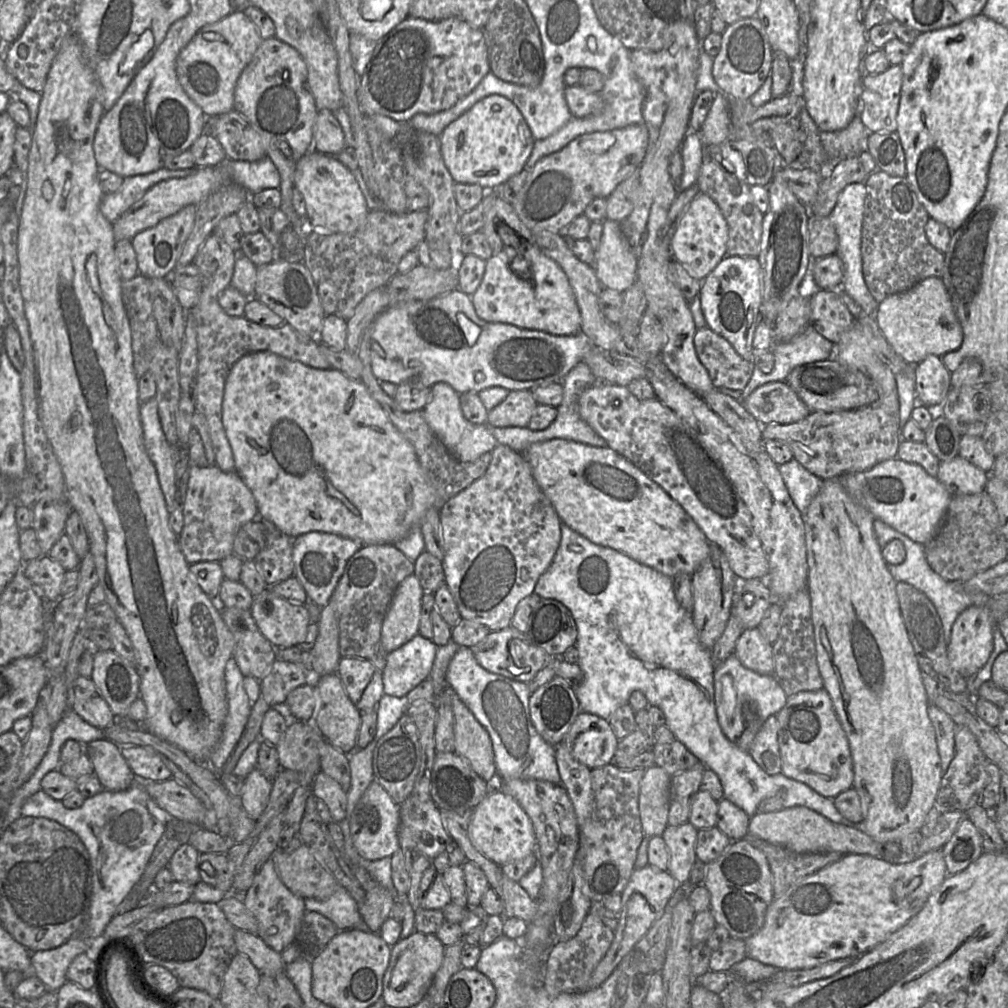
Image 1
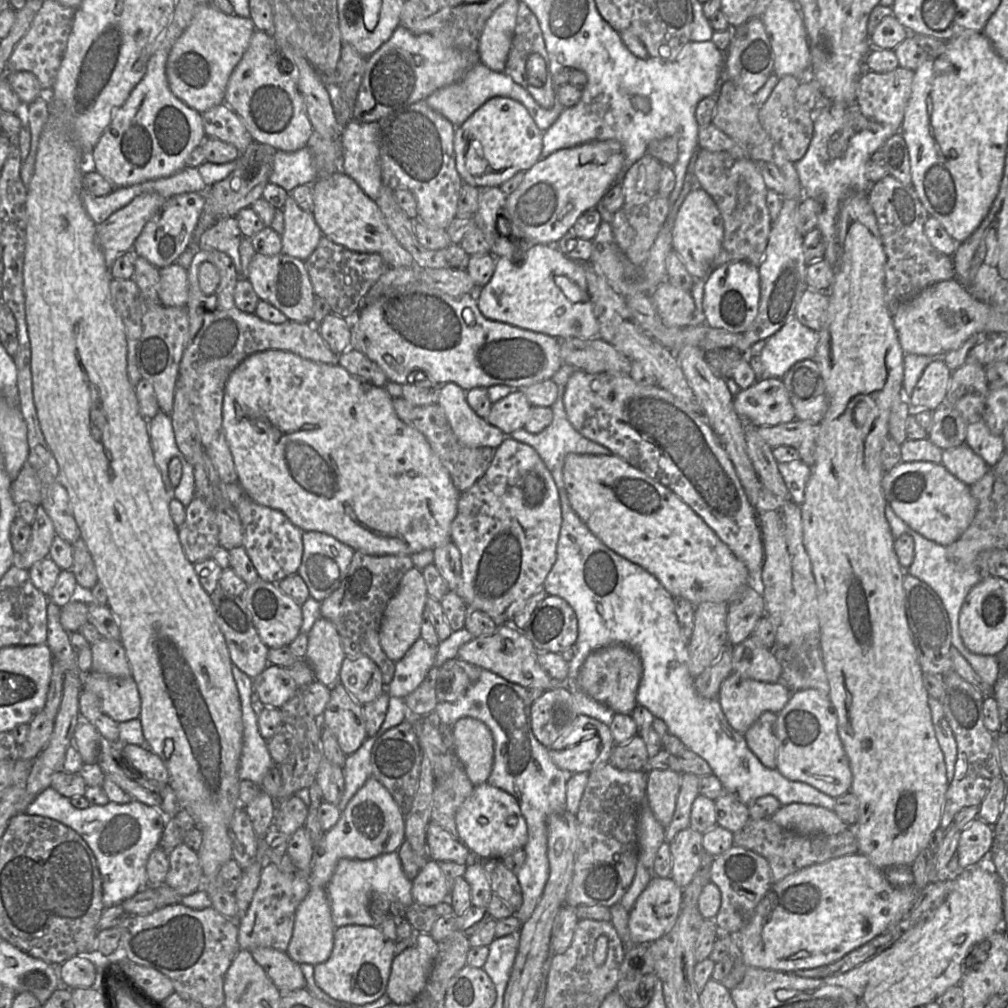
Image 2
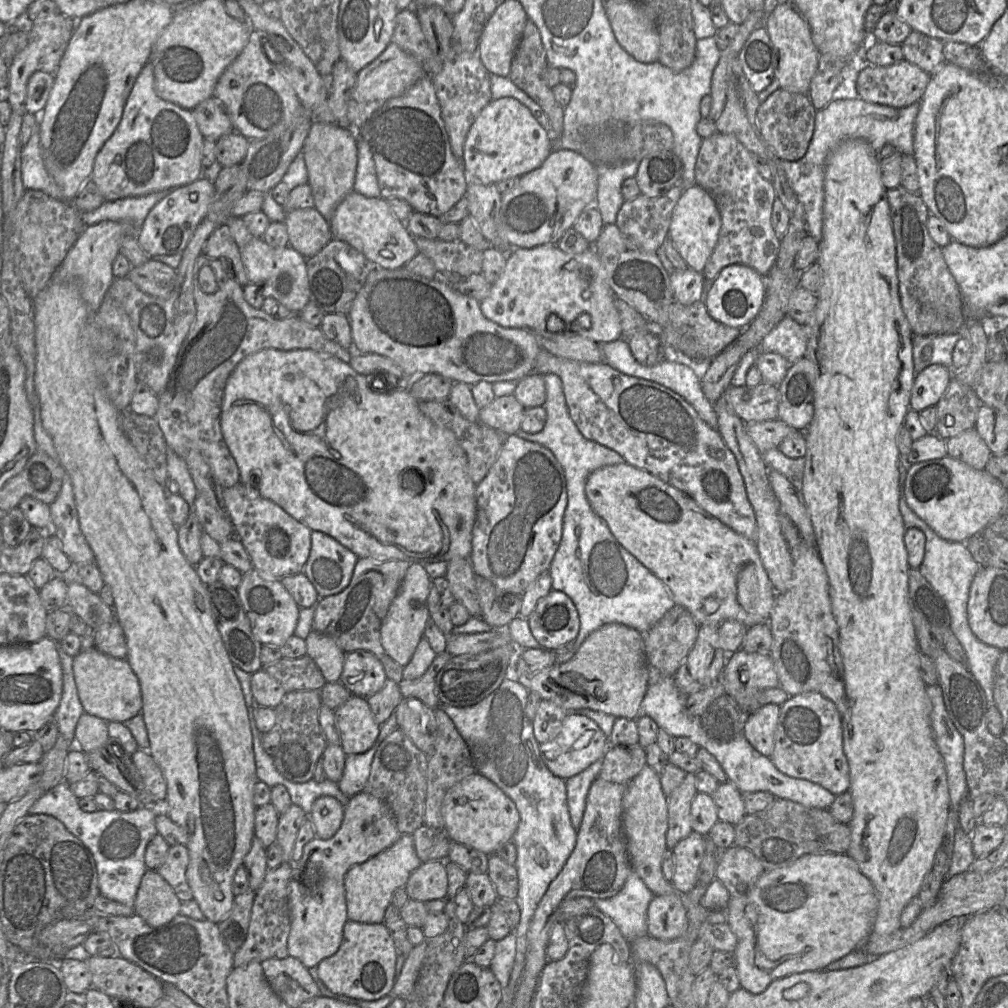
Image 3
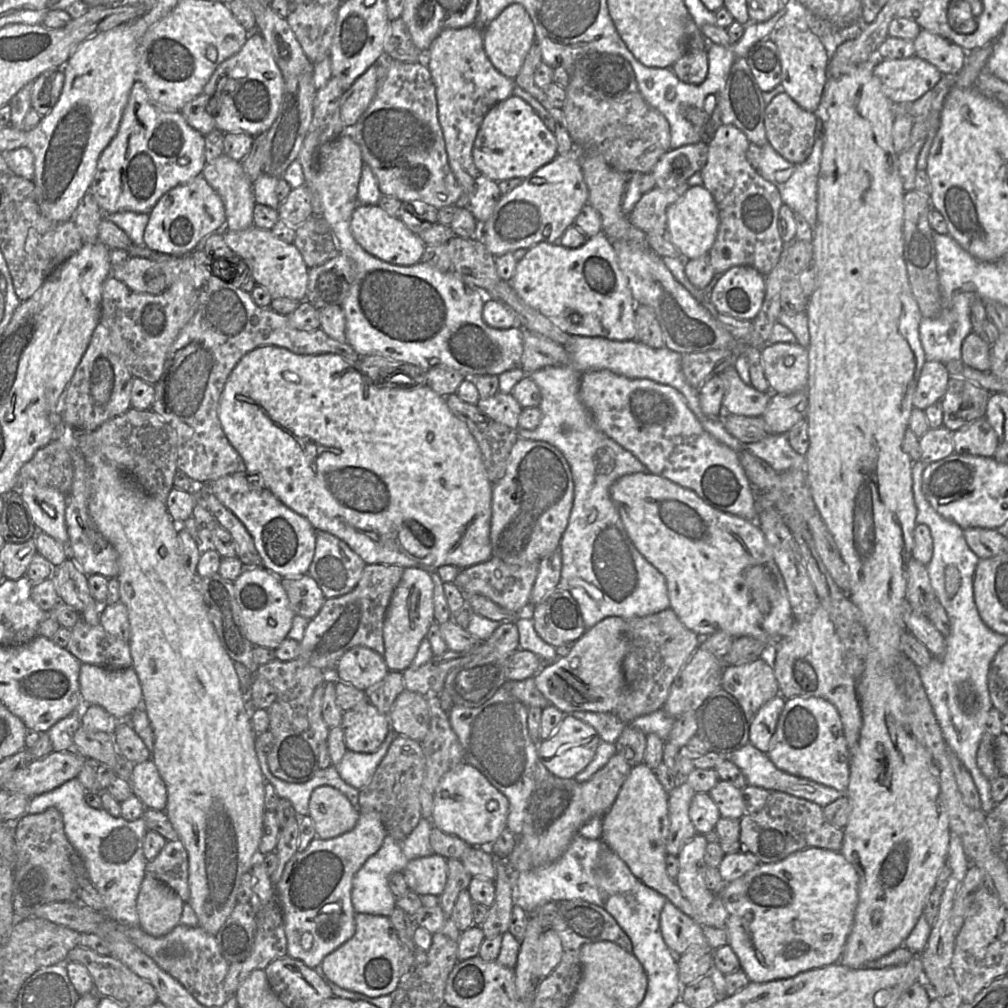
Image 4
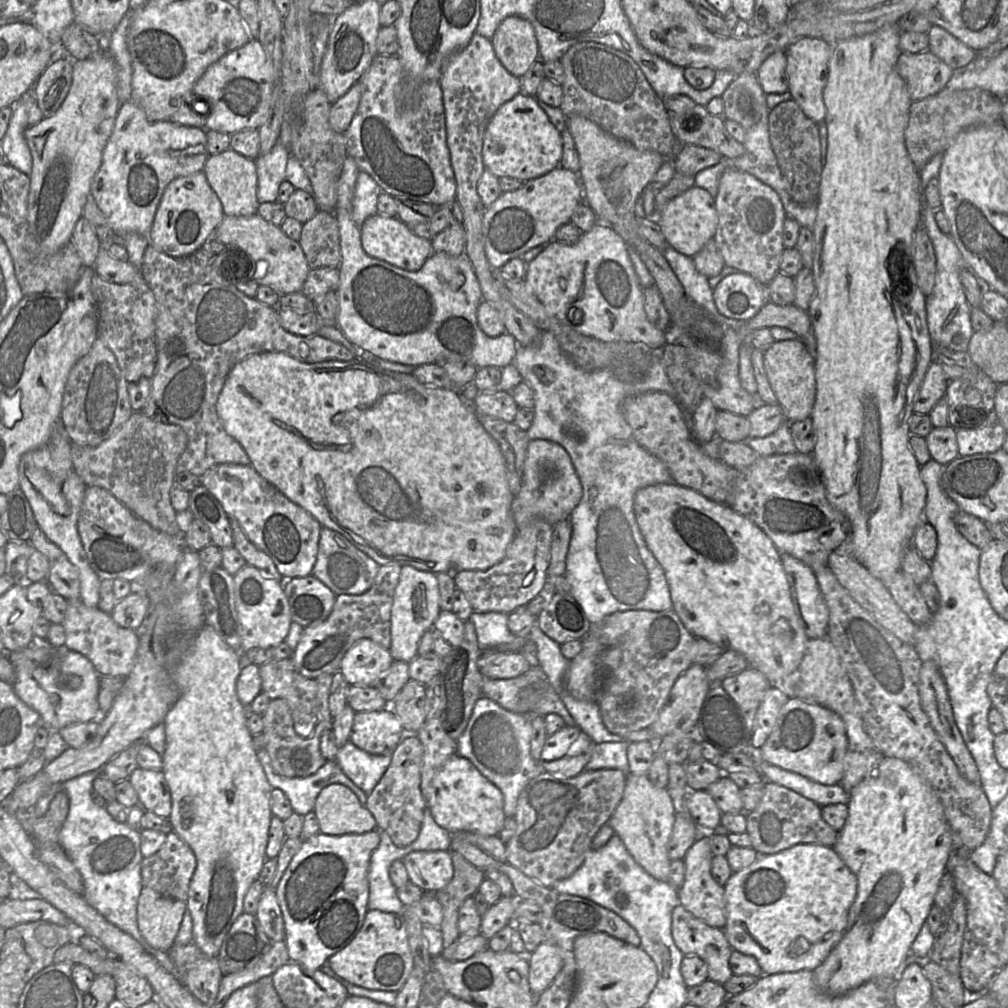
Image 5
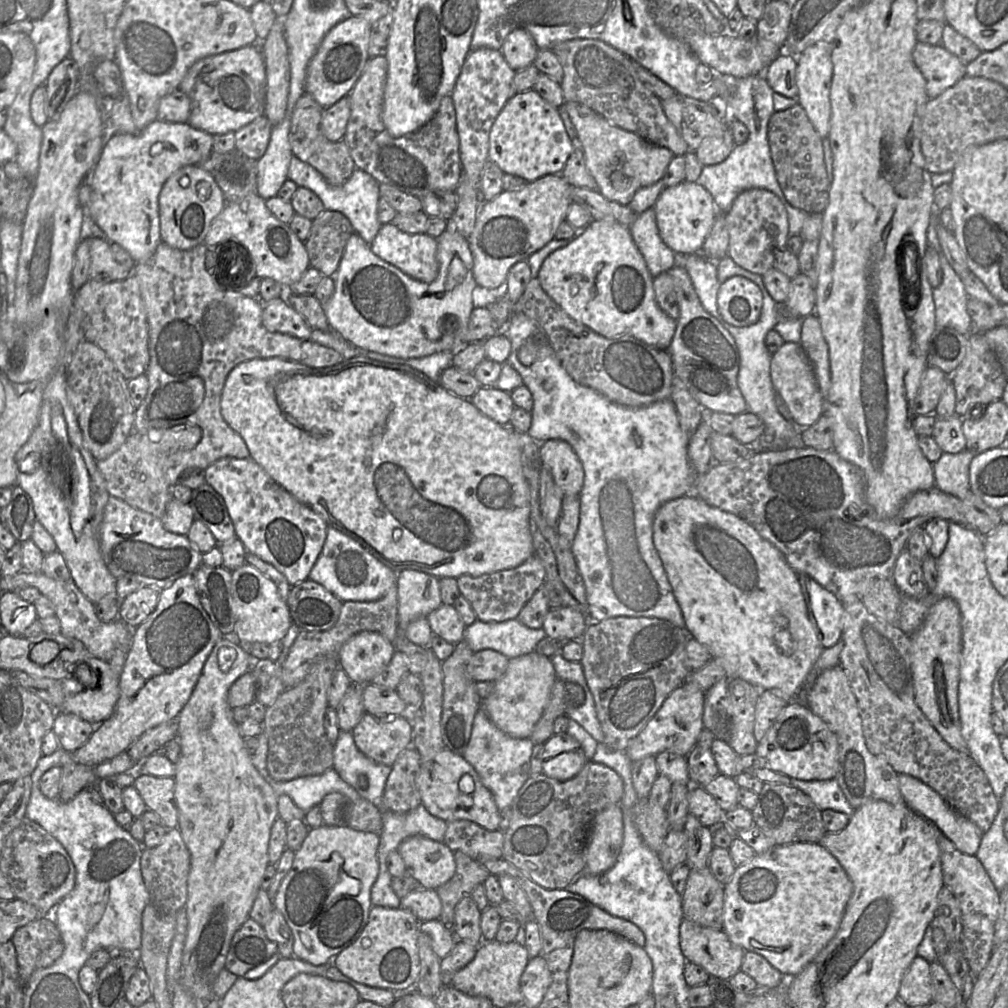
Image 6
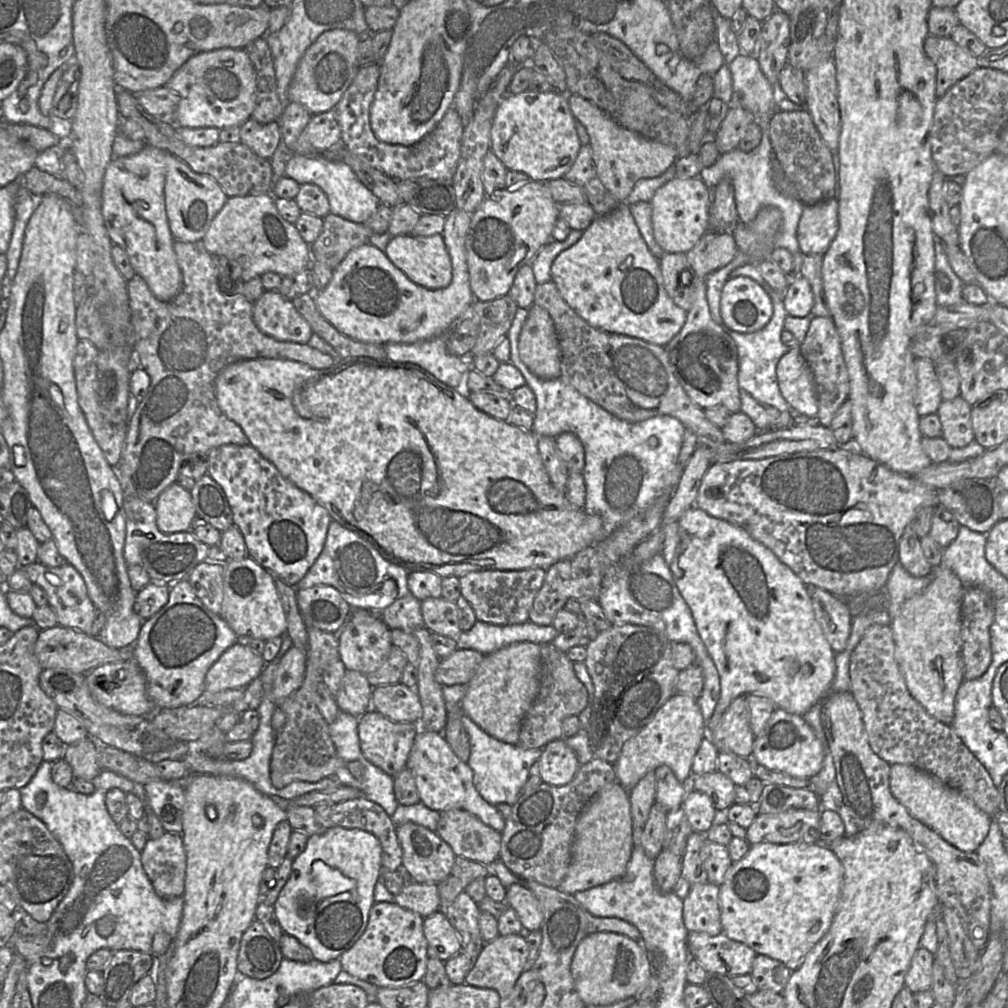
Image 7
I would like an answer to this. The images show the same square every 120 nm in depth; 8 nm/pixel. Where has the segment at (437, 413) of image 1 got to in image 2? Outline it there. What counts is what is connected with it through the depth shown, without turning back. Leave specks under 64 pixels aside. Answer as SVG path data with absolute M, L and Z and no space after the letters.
M455 383L441 386L437 403L443 408L458 440L467 447L496 449L507 437L471 409L466 401L466 391Z

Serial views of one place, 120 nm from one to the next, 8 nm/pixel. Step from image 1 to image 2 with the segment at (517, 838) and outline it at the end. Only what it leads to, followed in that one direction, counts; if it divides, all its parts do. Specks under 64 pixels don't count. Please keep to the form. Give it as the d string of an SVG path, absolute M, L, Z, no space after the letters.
M491 784L475 786L455 816L458 839L477 860L501 859L517 849L523 849L528 831L518 801L509 793Z

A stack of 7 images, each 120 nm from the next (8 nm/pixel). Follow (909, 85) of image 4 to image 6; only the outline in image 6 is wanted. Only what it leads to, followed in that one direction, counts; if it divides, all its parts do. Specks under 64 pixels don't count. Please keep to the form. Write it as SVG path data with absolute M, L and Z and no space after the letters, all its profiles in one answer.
M917 42L913 60L926 80L926 93L933 99L966 76L966 65L941 44Z

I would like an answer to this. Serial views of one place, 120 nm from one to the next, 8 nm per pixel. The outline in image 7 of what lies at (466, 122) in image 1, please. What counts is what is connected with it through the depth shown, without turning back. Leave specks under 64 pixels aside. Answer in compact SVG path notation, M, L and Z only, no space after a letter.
M556 90L507 94L499 104L490 130L490 150L507 170L525 173L532 181L562 178L574 164L581 143L566 93Z

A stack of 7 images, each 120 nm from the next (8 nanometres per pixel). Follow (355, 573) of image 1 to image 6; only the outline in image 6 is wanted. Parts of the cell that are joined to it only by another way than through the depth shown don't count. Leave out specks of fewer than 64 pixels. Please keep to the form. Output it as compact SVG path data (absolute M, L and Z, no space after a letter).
M394 584L380 600L343 602L337 622L328 630L301 630L291 646L286 661L282 665L282 681L285 688L289 689L301 683L317 657L335 655L338 658L338 653L343 644L354 635L363 631L377 632L392 643L396 640L398 636L397 584Z

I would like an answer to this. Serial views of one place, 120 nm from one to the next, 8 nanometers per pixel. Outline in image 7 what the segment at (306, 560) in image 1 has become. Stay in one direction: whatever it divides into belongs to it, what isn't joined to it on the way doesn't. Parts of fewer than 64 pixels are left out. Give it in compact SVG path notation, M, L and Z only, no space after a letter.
M332 519L320 555L306 575L294 587L297 593L298 589L306 589L319 584L330 585L341 593L343 599L353 609L382 612L396 600L411 594L407 584L408 574L409 571L407 569L385 560L371 543Z

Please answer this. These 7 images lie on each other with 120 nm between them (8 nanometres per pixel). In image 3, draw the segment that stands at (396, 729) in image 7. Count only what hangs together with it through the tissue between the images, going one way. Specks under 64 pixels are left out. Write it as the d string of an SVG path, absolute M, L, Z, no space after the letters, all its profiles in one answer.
M352 695L342 706L334 710L340 736L340 745L348 755L368 751L380 731L369 707L367 698Z

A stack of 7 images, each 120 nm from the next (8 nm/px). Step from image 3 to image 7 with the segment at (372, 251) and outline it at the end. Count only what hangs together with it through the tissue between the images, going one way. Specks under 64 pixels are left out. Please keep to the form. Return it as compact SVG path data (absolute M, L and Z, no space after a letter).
M441 234L398 235L391 238L384 251L390 261L415 284L428 289L446 288L452 280L451 259Z

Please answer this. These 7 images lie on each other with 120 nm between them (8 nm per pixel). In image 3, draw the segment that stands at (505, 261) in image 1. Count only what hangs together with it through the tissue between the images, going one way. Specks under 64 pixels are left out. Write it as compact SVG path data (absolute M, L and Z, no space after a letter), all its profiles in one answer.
M540 245L534 248L514 248L511 253L507 255L507 262L505 269L501 276L492 284L490 293L487 298L480 302L480 309L483 315L490 321L505 328L521 328L531 332L548 332L546 331L547 317L550 314L557 314L562 318L570 328L567 333L574 333L582 338L592 340L596 343L602 344L616 341L622 338L622 329L620 324L619 314L614 305L615 296L608 286L604 278L604 270L597 253L593 246L581 254L569 254L563 252L557 245Z

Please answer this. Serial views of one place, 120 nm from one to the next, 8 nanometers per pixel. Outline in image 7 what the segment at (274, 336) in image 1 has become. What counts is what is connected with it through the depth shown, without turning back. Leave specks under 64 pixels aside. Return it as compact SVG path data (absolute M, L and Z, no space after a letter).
M203 241L174 242L177 263L183 277L181 292L171 301L157 299L145 280L135 274L128 281L131 323L135 332L134 367L141 367L150 377L150 386L140 403L133 403L128 421L128 432L117 472L126 496L134 496L155 503L159 495L177 481L185 462L208 453L221 445L244 446L249 440L241 427L230 420L220 409L215 380L228 365L255 358L288 359L306 364L314 369L328 369L336 361L308 344L276 340L262 333L253 320L253 303L242 295L228 295L220 291L219 272L214 257L204 247Z

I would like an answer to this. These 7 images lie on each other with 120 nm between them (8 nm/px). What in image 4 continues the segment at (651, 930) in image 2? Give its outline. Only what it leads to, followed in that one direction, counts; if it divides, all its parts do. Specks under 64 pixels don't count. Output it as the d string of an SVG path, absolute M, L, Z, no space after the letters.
M669 901L661 911L660 930L666 945L676 956L692 948L709 948L702 926Z

